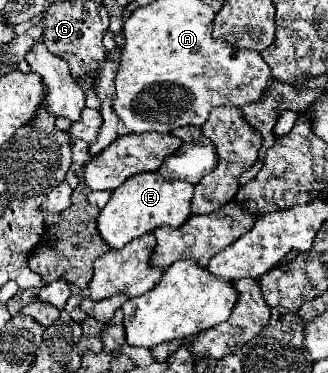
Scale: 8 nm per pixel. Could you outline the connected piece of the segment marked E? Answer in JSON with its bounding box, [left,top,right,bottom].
[98,172,194,248]

